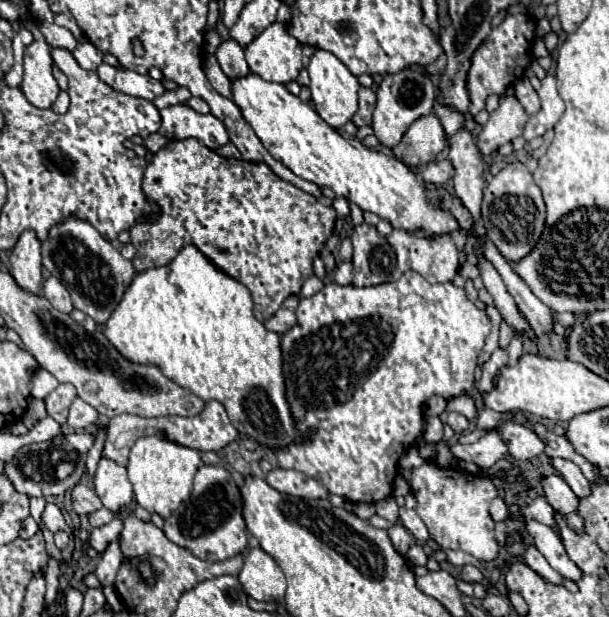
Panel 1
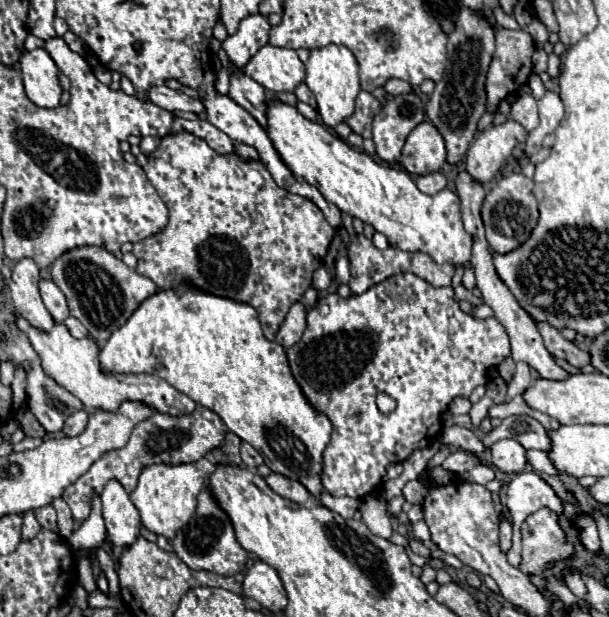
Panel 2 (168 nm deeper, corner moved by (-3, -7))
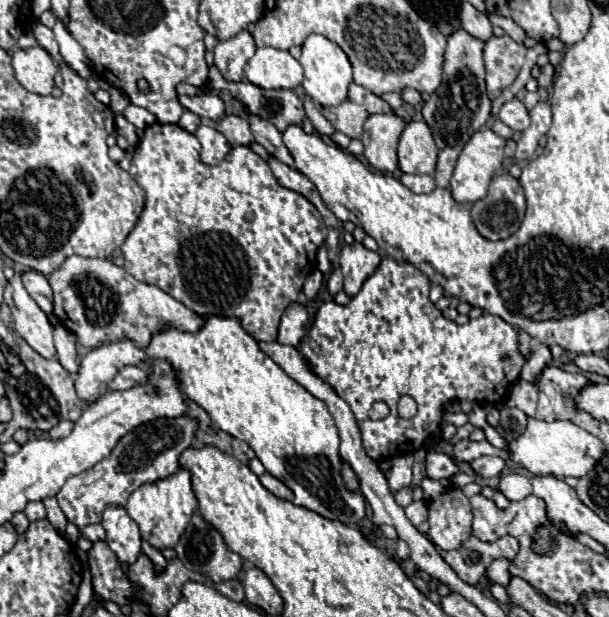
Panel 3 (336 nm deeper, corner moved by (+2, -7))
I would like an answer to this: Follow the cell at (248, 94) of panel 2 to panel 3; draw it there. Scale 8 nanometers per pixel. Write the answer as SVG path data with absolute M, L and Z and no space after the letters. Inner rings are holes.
M249 116L249 124L251 124L251 132L255 136L255 142L259 142L271 156L281 160L289 168L295 168L293 156L287 152L287 146L283 144L283 138L281 138L281 132L271 122L267 122L267 120L263 122L257 116Z

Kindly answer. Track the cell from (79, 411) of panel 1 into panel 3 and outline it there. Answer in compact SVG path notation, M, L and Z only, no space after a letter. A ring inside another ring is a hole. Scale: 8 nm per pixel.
M61 420L59 424L55 424L55 426L49 430L49 436L51 436L53 440L59 440L59 438L69 436L71 430L73 430L73 422L69 422L69 420Z

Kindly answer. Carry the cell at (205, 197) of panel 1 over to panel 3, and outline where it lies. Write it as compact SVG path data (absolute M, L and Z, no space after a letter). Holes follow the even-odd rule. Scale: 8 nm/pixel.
M153 122L153 124L149 124L145 128L145 132L143 132L143 136L141 136L137 148L135 148L135 154L133 154L133 160L131 160L131 168L129 168L131 178L145 192L145 206L143 206L143 212L139 214L139 220L137 220L135 228L131 230L131 234L127 236L127 240L121 246L121 252L123 252L123 258L125 258L125 266L123 268L131 276L135 276L139 282L147 282L147 284L159 286L163 292L171 294L175 300L179 300L181 304L185 304L187 308L191 308L193 312L197 312L201 316L239 318L241 326L255 340L273 342L277 338L277 328L279 328L279 320L281 320L283 310L291 302L297 302L297 296L299 296L299 292L303 288L305 278L317 266L317 250L323 244L323 240L327 238L327 228L325 228L323 218L319 216L317 208L305 196L301 196L299 192L293 192L289 188L283 188L275 180L269 164L261 156L257 156L249 146L237 146L237 148L233 148L219 166L207 166L207 164L203 164L201 158L199 158L199 152L201 152L201 144L195 138L195 134L183 130L177 124L159 124L159 122Z

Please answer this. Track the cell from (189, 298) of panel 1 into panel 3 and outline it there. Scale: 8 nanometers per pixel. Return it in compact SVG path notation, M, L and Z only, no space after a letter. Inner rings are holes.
M207 316L207 324L197 334L167 328L153 334L147 350L137 348L127 338L93 348L81 358L75 374L75 392L81 400L93 402L107 392L107 384L119 368L155 358L171 362L179 372L183 394L205 408L223 432L247 442L265 470L293 490L293 504L347 526L357 526L365 518L365 498L361 492L349 492L343 484L339 434L327 404L263 354L237 318Z

